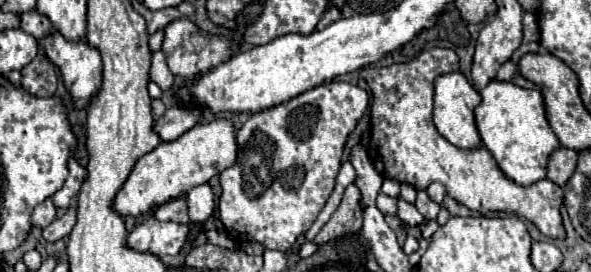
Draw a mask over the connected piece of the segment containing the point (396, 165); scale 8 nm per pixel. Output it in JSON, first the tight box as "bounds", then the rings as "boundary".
{"bounds":[360,48,564,238],"boundary":[[[430,48],[406,64],[364,68],[360,76],[372,92],[370,106],[370,144],[368,156],[374,168],[390,180],[406,182],[416,190],[426,190],[432,182],[446,186],[446,192],[476,212],[512,212],[530,220],[544,236],[564,238],[560,206],[562,188],[550,180],[538,180],[530,186],[518,186],[496,166],[492,154],[480,146],[462,150],[442,138],[432,122],[434,80],[458,70],[458,56],[450,48]]]}

